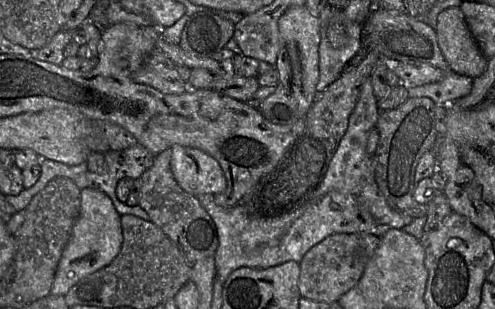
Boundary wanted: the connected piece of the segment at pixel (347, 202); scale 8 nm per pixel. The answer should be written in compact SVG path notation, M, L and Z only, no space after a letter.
M368 78L360 87L348 127L327 172L314 191L314 197L321 197L315 202L275 216L260 217L250 214L244 203L223 208L216 204L214 195L196 196L218 231L216 278L224 283L240 267L265 269L287 261L300 263L313 246L333 234L371 233L381 237L391 229L402 230L414 220L391 208L375 181L374 155L369 155L366 148L369 132L375 128L379 114L371 78Z

